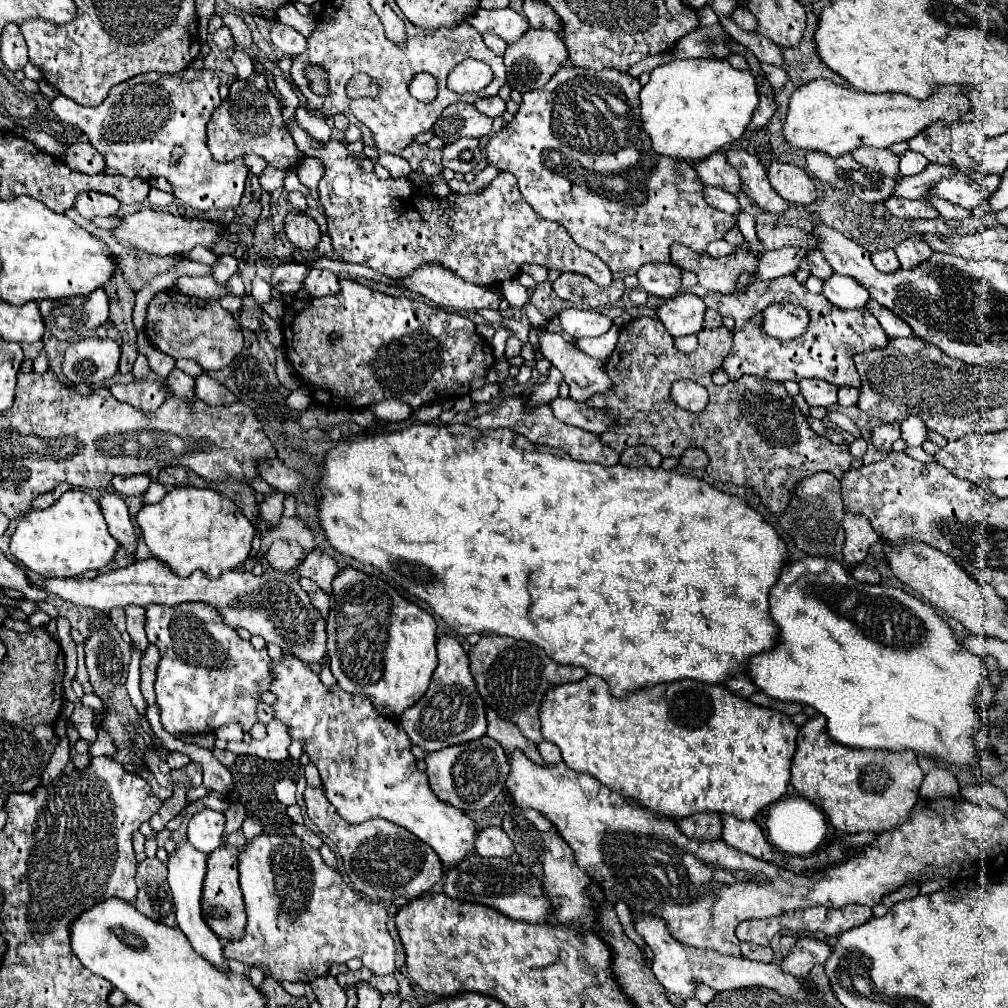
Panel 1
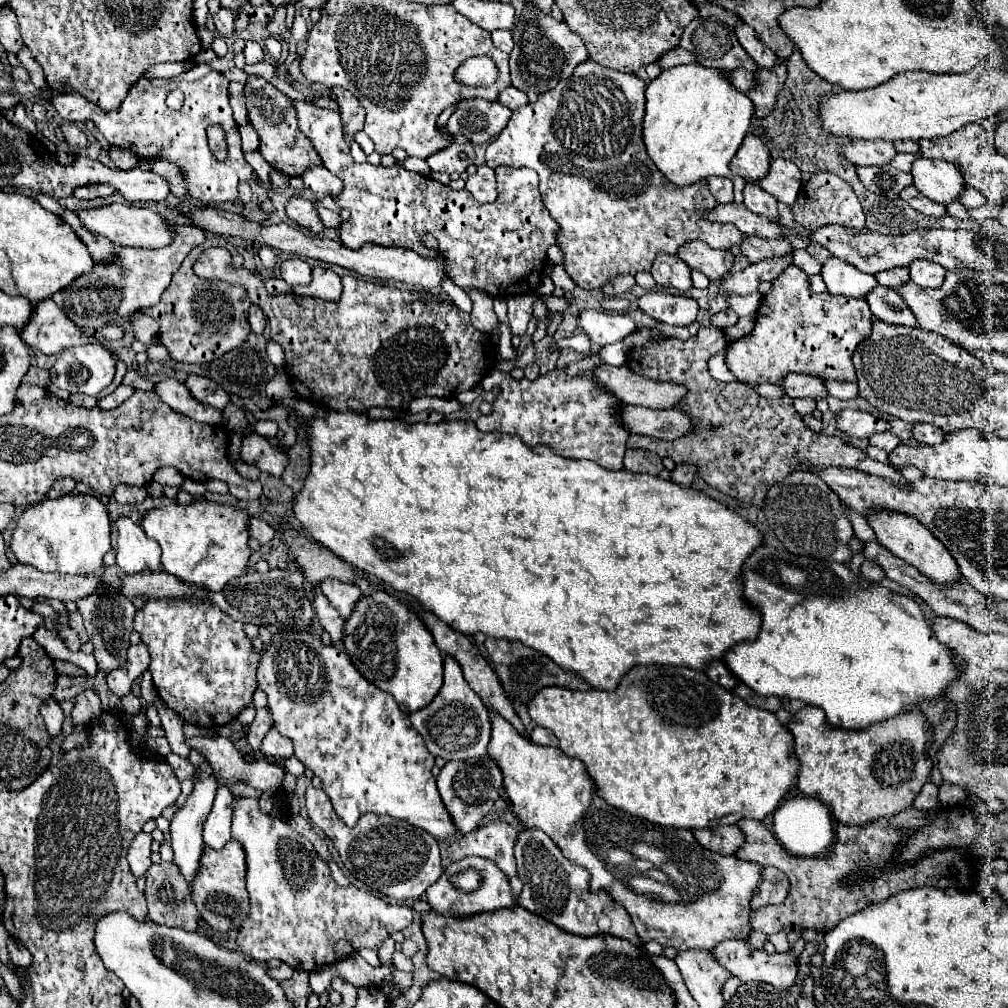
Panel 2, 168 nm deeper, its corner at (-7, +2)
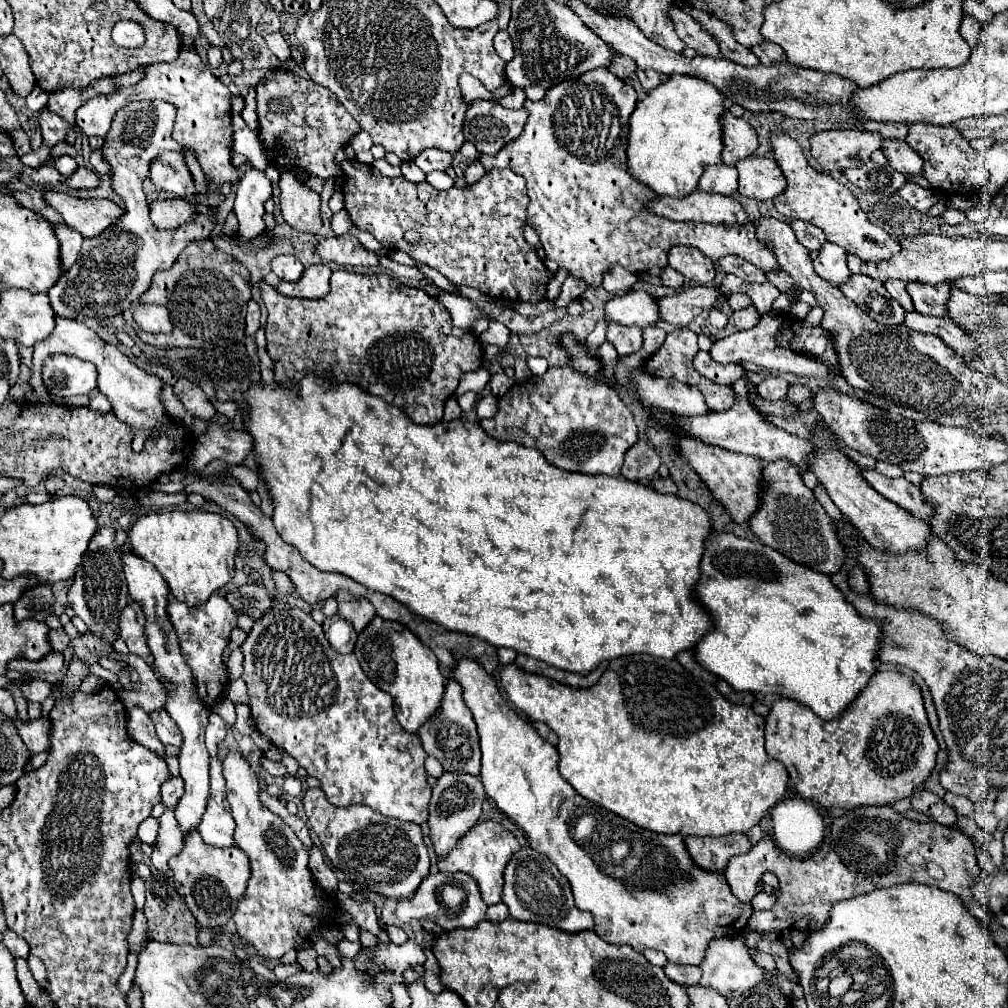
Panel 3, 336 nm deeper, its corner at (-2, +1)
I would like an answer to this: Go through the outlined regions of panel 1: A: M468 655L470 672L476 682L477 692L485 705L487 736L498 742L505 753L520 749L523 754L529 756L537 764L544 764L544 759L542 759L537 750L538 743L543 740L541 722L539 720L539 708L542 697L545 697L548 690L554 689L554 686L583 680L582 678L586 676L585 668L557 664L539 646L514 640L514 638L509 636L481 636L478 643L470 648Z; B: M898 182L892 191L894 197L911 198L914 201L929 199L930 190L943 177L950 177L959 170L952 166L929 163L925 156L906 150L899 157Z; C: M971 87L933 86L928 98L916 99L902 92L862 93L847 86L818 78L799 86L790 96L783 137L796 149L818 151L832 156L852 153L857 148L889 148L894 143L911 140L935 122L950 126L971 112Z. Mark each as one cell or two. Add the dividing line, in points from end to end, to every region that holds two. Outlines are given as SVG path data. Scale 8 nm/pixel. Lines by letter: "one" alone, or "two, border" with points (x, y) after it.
A: two, border (485, 707), (488, 706), (499, 716), (510, 720), (525, 737), (536, 745)
B: two, border (929, 163), (917, 173), (899, 177)
C: one

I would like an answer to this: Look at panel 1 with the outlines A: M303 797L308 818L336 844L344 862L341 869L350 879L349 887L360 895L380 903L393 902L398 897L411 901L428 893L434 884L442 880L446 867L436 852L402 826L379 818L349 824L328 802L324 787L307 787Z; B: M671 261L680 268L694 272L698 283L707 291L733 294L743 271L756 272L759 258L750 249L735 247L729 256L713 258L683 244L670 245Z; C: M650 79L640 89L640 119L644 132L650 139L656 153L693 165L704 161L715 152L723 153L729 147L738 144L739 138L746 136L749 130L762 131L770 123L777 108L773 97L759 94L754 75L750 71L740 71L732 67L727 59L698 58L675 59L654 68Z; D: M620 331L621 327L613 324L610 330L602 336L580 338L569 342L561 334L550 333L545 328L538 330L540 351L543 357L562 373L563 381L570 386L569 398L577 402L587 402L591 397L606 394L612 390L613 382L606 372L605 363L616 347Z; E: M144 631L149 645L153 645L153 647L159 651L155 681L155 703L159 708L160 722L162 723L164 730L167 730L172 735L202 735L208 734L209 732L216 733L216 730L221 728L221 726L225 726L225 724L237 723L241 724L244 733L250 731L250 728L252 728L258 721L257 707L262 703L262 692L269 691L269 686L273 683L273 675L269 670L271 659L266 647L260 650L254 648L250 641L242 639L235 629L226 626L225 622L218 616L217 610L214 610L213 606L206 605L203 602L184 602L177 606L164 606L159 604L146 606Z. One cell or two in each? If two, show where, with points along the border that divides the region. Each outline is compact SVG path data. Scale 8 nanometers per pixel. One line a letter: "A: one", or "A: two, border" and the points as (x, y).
A: one
B: one
C: two, border (759, 94), (757, 105), (751, 113), (747, 127), (748, 130)
D: two, border (574, 342), (584, 353), (604, 363)
E: one

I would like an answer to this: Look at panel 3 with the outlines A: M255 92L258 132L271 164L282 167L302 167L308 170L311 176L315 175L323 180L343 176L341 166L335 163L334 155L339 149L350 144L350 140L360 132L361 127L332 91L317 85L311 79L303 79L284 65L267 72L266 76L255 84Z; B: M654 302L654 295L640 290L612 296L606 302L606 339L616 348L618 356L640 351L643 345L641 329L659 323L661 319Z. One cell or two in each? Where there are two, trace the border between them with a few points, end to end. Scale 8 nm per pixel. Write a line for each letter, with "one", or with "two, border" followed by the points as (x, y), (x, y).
A: one
B: two, border (608, 320), (621, 325), (635, 325), (641, 328)

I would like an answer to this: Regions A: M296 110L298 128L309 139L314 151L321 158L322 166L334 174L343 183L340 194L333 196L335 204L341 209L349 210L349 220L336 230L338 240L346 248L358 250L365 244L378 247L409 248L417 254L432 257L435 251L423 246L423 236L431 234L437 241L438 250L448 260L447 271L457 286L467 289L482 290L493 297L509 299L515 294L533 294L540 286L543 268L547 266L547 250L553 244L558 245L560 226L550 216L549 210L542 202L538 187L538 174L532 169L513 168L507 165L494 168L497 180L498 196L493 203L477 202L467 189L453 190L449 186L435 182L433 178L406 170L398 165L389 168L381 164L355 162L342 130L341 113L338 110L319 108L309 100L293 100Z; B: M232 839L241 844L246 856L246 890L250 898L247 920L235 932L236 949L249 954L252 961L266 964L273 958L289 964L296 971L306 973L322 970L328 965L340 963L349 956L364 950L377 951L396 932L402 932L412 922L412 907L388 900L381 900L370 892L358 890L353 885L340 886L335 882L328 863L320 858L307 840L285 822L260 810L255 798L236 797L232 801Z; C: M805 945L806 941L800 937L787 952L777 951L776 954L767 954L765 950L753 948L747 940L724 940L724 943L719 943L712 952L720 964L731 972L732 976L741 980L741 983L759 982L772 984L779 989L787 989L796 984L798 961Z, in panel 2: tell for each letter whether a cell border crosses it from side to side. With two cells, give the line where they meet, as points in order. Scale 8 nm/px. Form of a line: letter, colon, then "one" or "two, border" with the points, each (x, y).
A: one
B: one
C: one

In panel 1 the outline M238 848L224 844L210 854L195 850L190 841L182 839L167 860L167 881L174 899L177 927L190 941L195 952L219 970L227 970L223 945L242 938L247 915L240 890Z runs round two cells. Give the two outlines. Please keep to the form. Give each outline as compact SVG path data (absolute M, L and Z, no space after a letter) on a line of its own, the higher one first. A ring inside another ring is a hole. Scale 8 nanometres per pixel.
M182 839L176 843L176 849L169 855L167 860L167 881L174 899L176 909L177 927L190 941L195 952L211 962L219 970L227 970L227 958L223 954L224 942L218 939L214 931L206 924L201 908L202 886L207 870L207 854L195 850L190 841Z
M224 844L207 855L207 870L202 886L202 915L221 942L239 940L246 929L247 915L239 883L238 851L238 848Z

